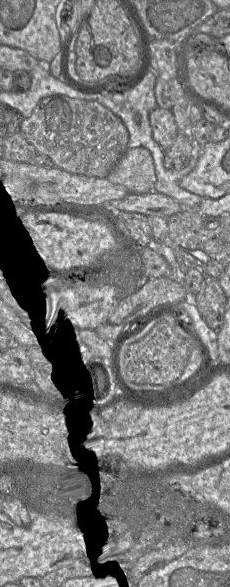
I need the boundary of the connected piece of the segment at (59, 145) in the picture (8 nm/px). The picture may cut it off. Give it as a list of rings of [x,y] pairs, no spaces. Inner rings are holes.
[[[65,95],[42,98],[31,115],[22,119],[20,132],[38,153],[48,156],[55,167],[99,178],[107,177],[127,150],[129,140],[127,128],[110,109],[97,101]]]

